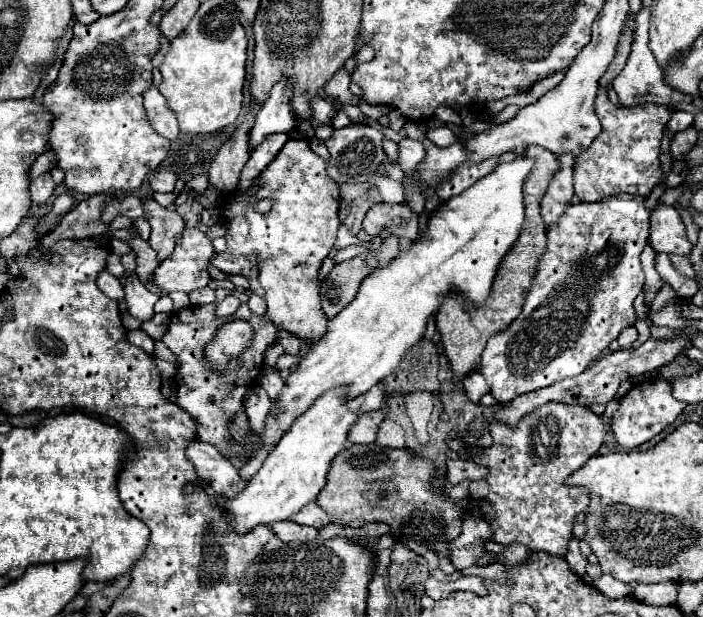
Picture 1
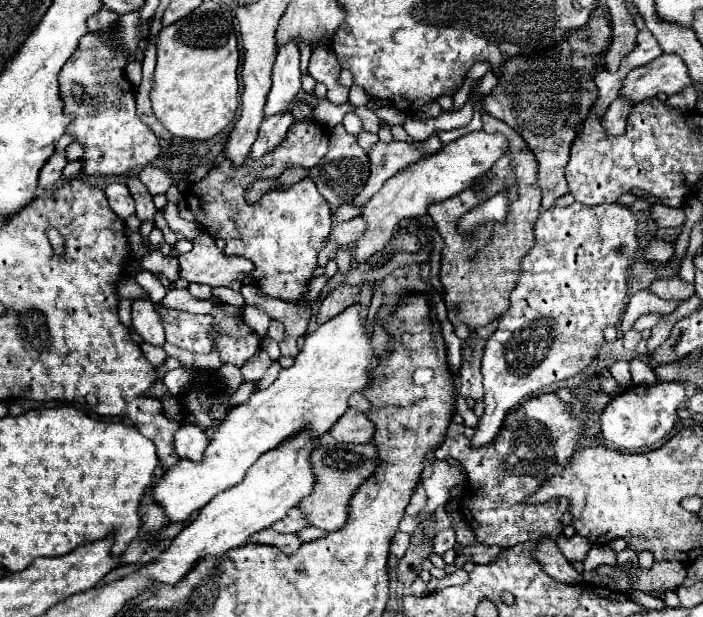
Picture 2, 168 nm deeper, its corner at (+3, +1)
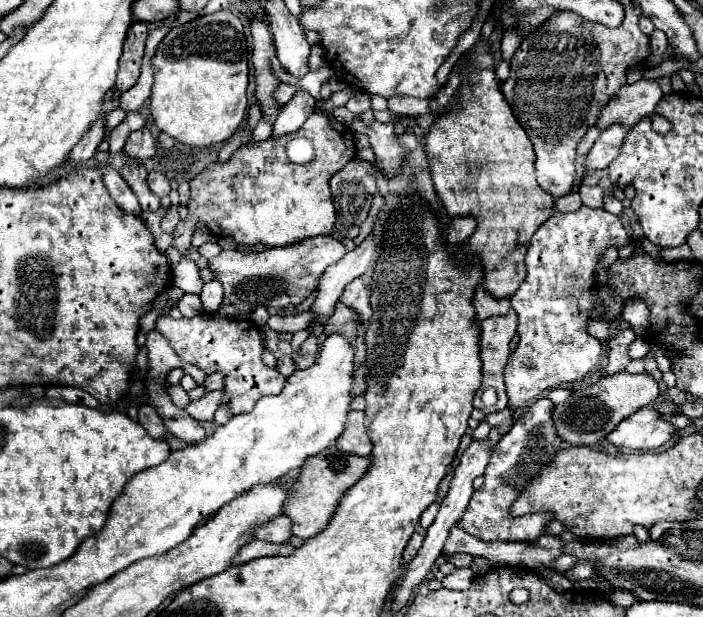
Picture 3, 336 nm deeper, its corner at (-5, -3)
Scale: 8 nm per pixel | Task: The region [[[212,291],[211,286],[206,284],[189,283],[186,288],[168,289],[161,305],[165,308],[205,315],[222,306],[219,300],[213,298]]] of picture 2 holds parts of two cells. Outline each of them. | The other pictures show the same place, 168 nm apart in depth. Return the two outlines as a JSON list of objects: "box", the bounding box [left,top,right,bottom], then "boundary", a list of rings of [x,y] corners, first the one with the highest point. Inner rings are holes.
[{"box":[187,283,213,300],"boundary":[[[189,283],[187,287],[192,296],[195,296],[195,298],[198,298],[199,300],[208,300],[213,298],[213,290],[211,286],[207,286],[206,284]]]},{"box":[161,288,222,315],"boundary":[[[189,288],[168,289],[166,297],[161,300],[161,305],[165,308],[173,308],[175,310],[184,310],[193,314],[205,315],[213,312],[218,306],[222,306],[221,302],[216,298],[208,300],[199,300],[192,296]]]}]

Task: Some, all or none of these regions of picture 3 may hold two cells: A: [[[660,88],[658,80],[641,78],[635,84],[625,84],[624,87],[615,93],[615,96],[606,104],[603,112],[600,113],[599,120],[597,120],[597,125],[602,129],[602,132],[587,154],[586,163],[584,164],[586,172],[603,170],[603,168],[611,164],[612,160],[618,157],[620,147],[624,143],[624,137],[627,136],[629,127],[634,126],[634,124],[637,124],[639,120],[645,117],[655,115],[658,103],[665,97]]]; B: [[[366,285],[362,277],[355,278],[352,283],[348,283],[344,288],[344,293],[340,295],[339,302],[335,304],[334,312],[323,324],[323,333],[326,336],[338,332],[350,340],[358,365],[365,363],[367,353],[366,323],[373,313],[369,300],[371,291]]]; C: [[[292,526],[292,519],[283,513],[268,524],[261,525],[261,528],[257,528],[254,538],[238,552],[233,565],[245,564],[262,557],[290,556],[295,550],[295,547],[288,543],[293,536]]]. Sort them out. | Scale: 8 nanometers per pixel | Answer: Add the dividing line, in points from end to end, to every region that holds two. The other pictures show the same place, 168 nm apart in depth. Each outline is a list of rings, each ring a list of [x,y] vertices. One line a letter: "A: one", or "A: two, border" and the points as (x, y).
A: two, border (629, 126), (614, 122), (602, 129)
B: two, border (339, 301), (348, 304), (365, 324)
C: two, border (254, 538), (271, 541), (287, 543)

